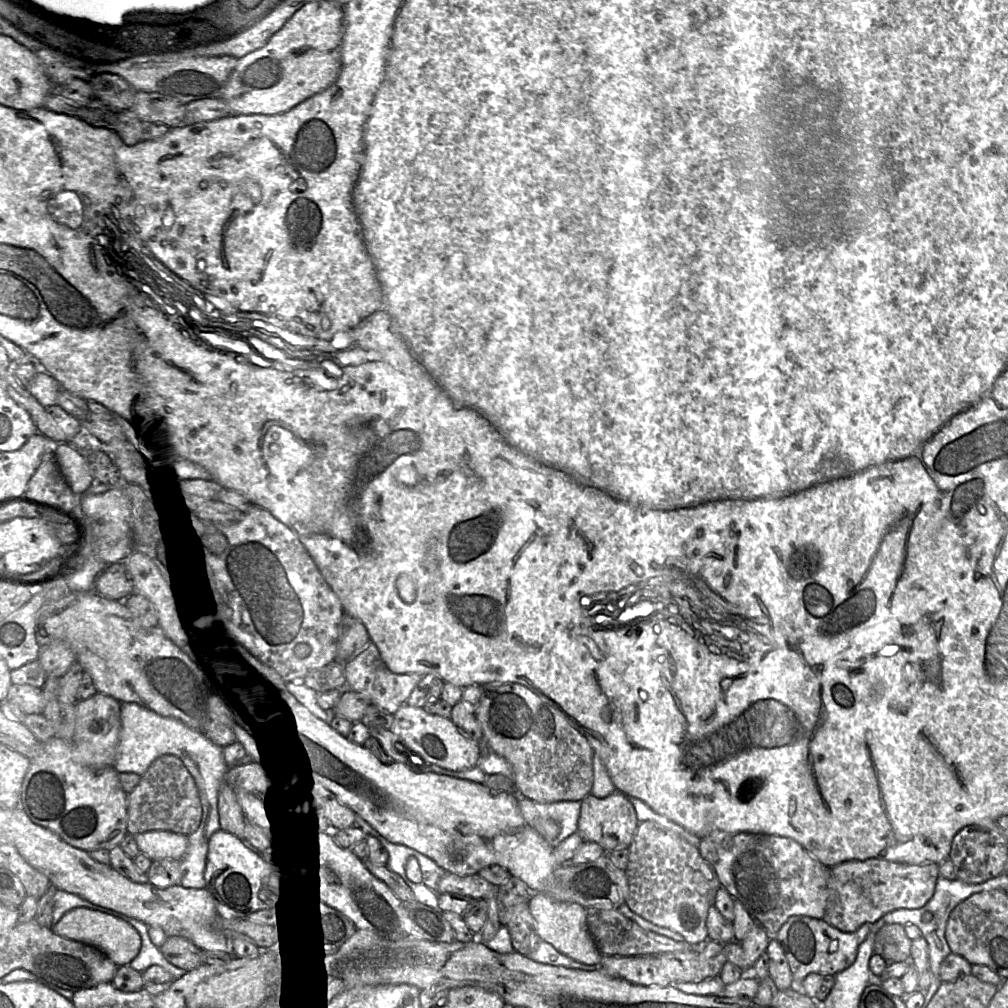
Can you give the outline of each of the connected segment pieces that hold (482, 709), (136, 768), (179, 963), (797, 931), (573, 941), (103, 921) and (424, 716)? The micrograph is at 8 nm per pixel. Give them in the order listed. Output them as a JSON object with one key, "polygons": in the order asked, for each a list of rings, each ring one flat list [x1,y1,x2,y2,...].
{"polygons":[[[487,683,474,714,488,746,511,764,518,794,539,803,581,802,590,794,594,750,556,706,522,684]],[[133,702,120,705,121,728,113,766,118,773,132,772,143,775,150,764,162,755,171,754,183,761,193,776,202,806,202,818,198,829,188,836,188,847,181,859,182,879,185,888,206,887,204,872,207,863,208,843,211,836,220,830,218,795,229,766,225,762,223,747,214,744,202,733,189,728,182,721,164,717]],[[168,936,160,950,170,963,186,972,202,964,202,950,183,936]],[[806,915,791,916,775,935,787,958,794,985,810,973,835,975,856,960,859,946,871,931,872,923,864,923,855,932,842,932,824,921]],[[533,893,528,901,540,940,565,956,587,965,598,965,603,955,597,949,587,927,586,908,578,903,556,901,544,893]],[[77,907,68,911,53,925,52,930,61,937,100,949,118,967,130,964,141,950,141,936,131,924,111,914,87,907]],[[407,703,394,714,391,732,399,737,407,749,418,754,427,765,437,765,451,771,462,771,476,766,481,756,480,742,462,733,449,718,427,713,423,707]]]}

